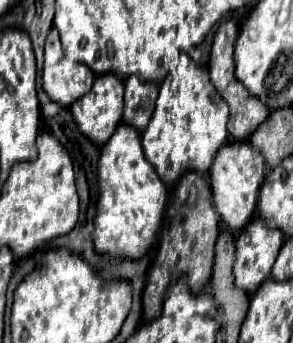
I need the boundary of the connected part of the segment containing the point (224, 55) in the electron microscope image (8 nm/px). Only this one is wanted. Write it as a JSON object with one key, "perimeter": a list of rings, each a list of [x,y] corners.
{"perimeter":[[[226,20],[218,26],[216,34],[214,34],[214,40],[212,40],[212,50],[210,50],[210,80],[216,88],[216,92],[226,100],[226,104],[230,106],[230,120],[228,120],[228,132],[234,140],[246,140],[264,120],[266,116],[270,114],[270,110],[266,108],[266,104],[250,94],[242,82],[236,80],[234,76],[234,42],[236,42],[236,36],[238,36],[238,24],[234,20]]]}

